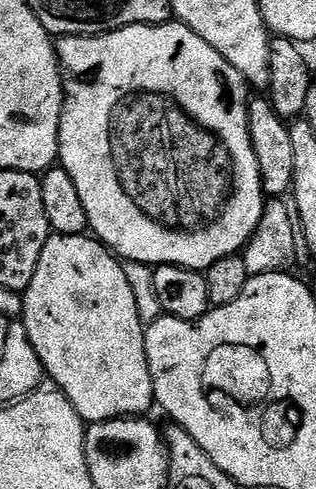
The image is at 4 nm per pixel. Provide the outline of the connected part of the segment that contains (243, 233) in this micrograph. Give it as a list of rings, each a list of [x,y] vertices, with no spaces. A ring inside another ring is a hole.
[[[175,19],[163,25],[127,25],[124,29],[114,29],[110,33],[62,37],[55,42],[55,47],[64,79],[58,165],[68,172],[70,179],[74,179],[74,187],[78,187],[78,199],[82,199],[82,207],[86,207],[88,229],[96,240],[112,250],[117,258],[138,261],[151,267],[181,265],[187,269],[206,271],[218,263],[218,259],[237,256],[254,235],[266,204],[258,155],[254,153],[248,126],[250,89],[243,75],[230,67],[230,63],[226,63],[226,59],[222,59],[222,55],[218,55],[218,51],[214,51],[206,39],[199,37],[190,26],[182,25]]]

